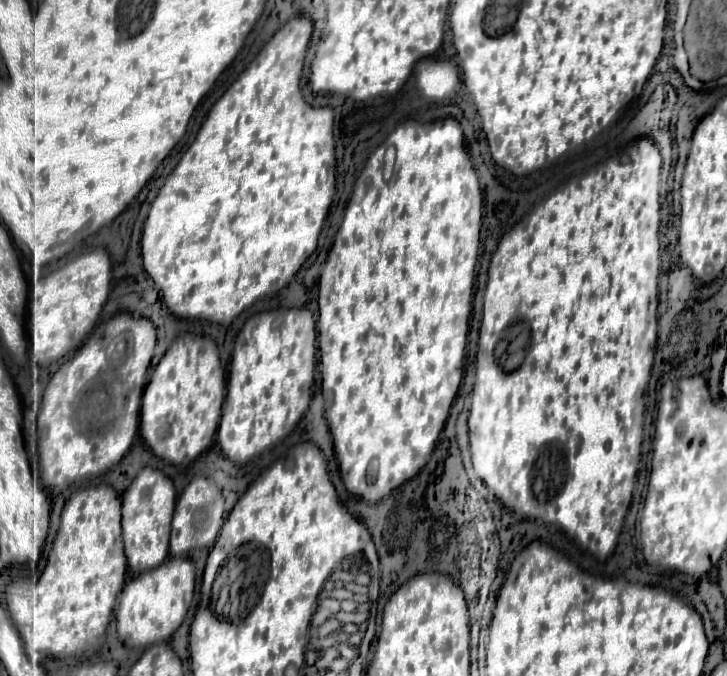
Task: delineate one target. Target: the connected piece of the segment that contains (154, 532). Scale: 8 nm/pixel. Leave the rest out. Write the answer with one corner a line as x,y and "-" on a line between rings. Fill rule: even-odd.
144,468
122,496
122,544
128,568
134,574
142,574
144,570
154,570
156,566
160,566
160,562
168,558
168,538
170,538
174,502
176,502
176,492
172,482
160,470
154,468

